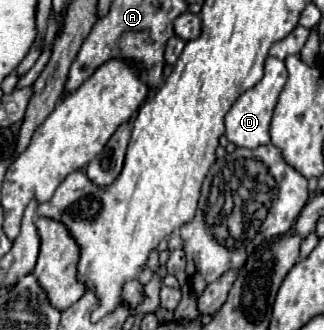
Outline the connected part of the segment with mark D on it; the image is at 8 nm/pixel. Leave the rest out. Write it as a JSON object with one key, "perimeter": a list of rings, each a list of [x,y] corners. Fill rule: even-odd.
{"perimeter":[[[268,58],[264,66],[264,78],[250,90],[246,90],[226,114],[226,136],[232,144],[244,146],[244,148],[258,148],[258,146],[270,144],[270,118],[278,102],[278,96],[286,86],[286,80],[288,80],[288,70],[284,62],[278,58]]]}

